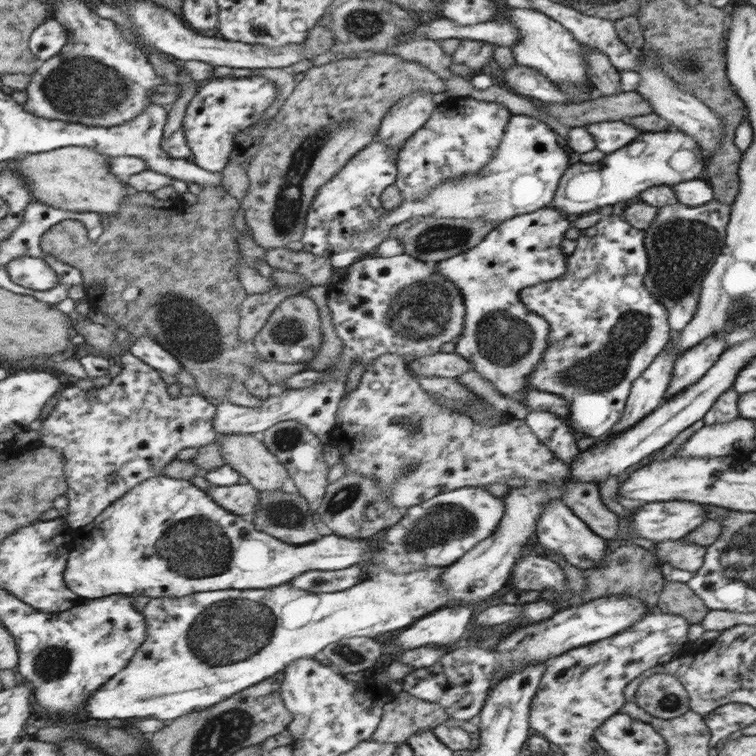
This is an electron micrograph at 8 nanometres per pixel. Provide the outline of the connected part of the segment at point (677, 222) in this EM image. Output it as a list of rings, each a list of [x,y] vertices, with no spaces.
[[[716,199],[697,207],[678,202],[658,208],[654,222],[650,224],[648,229],[644,230],[646,231],[644,246],[646,252],[649,253],[650,267],[643,283],[646,285],[646,289],[652,292],[652,295],[668,309],[672,332],[680,332],[683,328],[686,328],[696,315],[701,298],[700,292],[703,288],[703,276],[711,271],[715,260],[723,252],[724,240],[727,240],[729,217],[730,205],[720,203]]]

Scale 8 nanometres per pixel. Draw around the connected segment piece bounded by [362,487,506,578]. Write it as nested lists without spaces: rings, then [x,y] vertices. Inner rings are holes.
[[[462,487],[408,508],[407,514],[394,527],[389,527],[386,536],[380,540],[381,550],[376,558],[363,564],[364,578],[368,578],[374,567],[386,567],[393,573],[408,573],[428,565],[451,566],[498,531],[505,514],[503,500],[482,487]]]

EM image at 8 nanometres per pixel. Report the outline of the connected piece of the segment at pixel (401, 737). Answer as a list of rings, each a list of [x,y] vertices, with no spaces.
[[[406,691],[382,706],[380,724],[371,740],[402,743],[420,730],[433,729],[449,718],[444,706],[418,698]]]

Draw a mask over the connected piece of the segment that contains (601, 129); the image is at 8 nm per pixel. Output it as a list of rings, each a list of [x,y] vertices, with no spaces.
[[[609,121],[586,126],[587,132],[594,138],[596,148],[605,155],[616,152],[620,148],[628,147],[644,132],[636,126],[630,126],[623,121]]]

